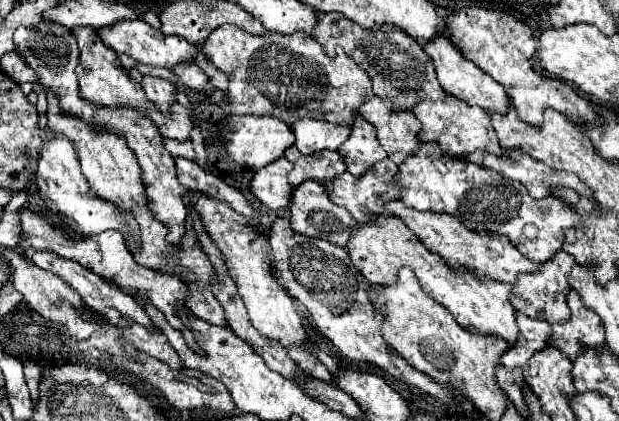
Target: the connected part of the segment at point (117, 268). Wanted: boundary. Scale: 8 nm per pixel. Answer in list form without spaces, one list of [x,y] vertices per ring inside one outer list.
[[[23,208],[23,210],[19,210],[17,214],[19,214],[19,224],[21,224],[19,246],[21,246],[23,250],[33,248],[33,250],[53,252],[53,254],[57,254],[57,256],[61,256],[61,258],[65,258],[65,260],[73,260],[73,262],[81,264],[83,268],[87,268],[87,270],[91,270],[93,274],[101,276],[103,280],[115,284],[121,292],[125,292],[125,294],[129,294],[129,296],[133,296],[133,298],[135,298],[135,294],[141,294],[147,302],[151,302],[157,310],[161,310],[161,312],[165,314],[165,318],[169,320],[169,324],[171,324],[173,328],[177,328],[177,330],[183,334],[183,338],[185,338],[185,342],[187,342],[187,346],[189,346],[191,350],[195,350],[197,354],[199,354],[199,352],[201,352],[201,354],[205,352],[205,350],[195,342],[195,334],[191,332],[191,328],[189,328],[189,326],[183,322],[183,318],[181,318],[181,310],[187,310],[187,296],[189,296],[189,290],[187,290],[187,286],[183,284],[183,280],[177,278],[177,276],[161,274],[161,272],[157,272],[157,270],[139,266],[139,264],[133,260],[131,252],[127,250],[127,244],[125,244],[125,238],[123,238],[121,232],[117,232],[117,230],[105,230],[105,232],[101,232],[101,234],[97,234],[97,236],[87,236],[87,238],[83,238],[83,236],[67,234],[67,232],[65,232],[63,228],[59,228],[59,226],[51,226],[51,224],[45,222],[45,220],[41,218],[41,214],[35,212],[35,210]]]

